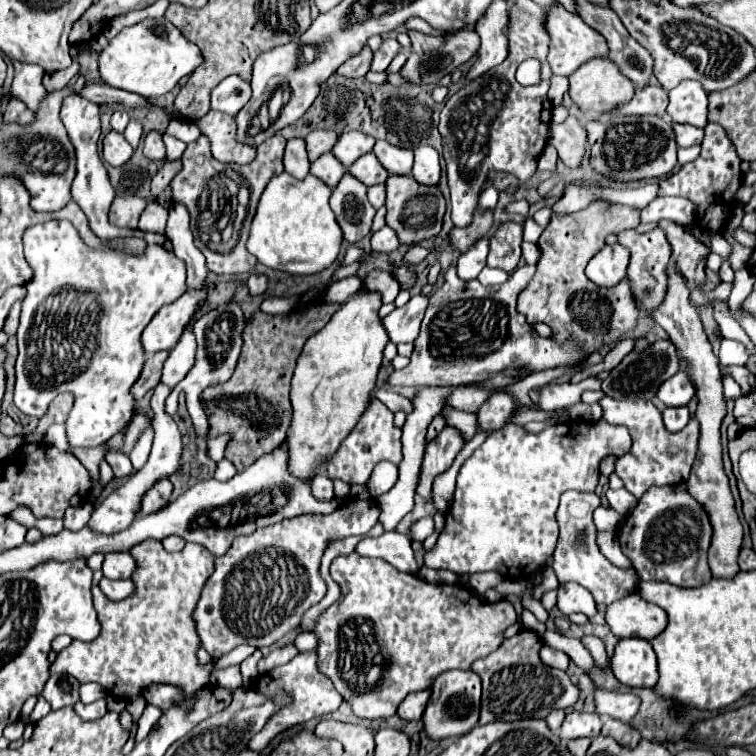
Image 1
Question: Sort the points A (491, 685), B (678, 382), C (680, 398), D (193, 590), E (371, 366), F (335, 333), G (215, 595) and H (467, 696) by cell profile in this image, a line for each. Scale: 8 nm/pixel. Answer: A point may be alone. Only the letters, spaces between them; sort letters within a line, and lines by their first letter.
A
B C
D
E F
G
H

